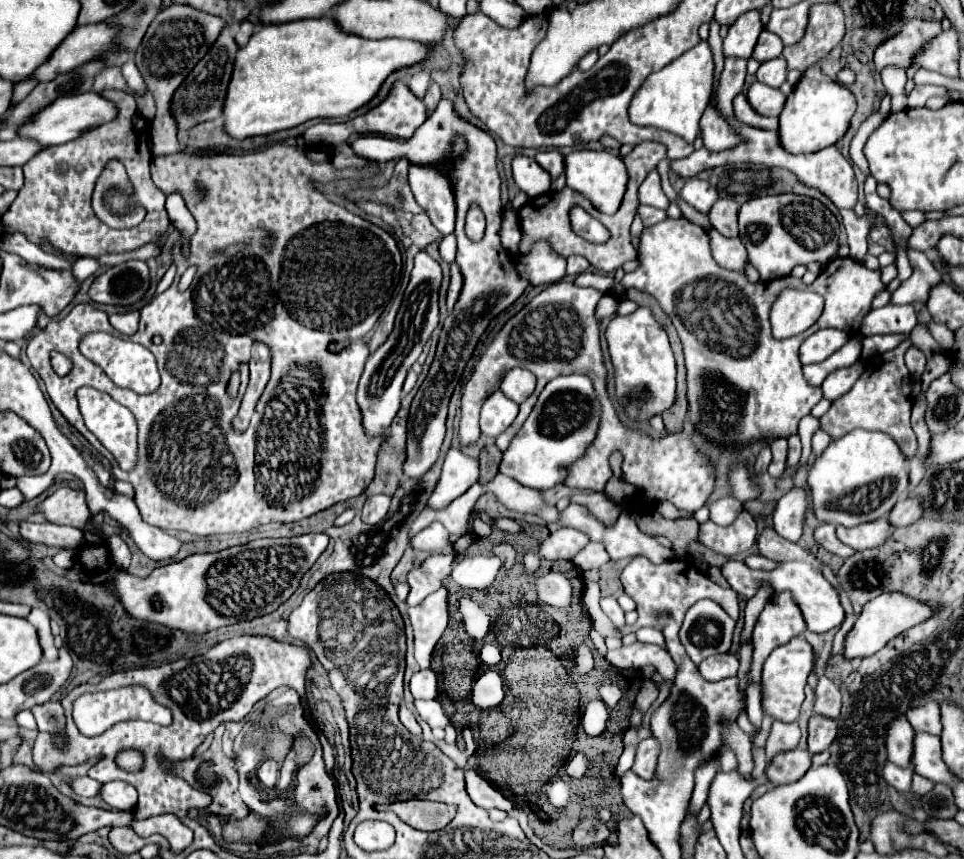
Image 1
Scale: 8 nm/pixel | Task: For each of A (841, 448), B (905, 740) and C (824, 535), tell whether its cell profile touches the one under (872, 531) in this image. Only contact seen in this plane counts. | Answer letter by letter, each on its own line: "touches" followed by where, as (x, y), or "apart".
A: touches (860, 524)
B: apart
C: touches (842, 541)

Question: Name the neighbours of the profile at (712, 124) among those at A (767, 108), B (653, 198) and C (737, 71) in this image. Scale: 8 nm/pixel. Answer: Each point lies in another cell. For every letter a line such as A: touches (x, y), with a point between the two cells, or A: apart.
A: apart
B: apart
C: touches (720, 111)

